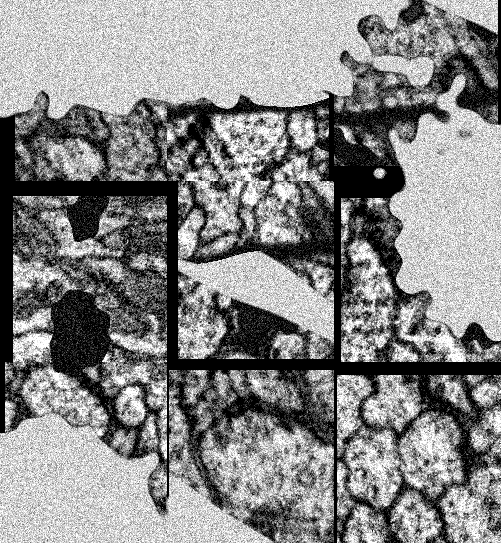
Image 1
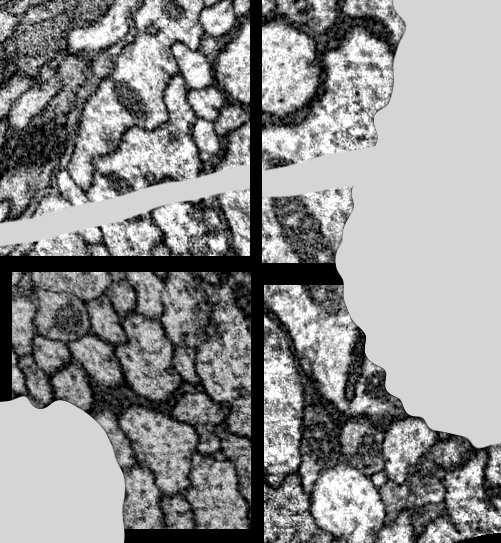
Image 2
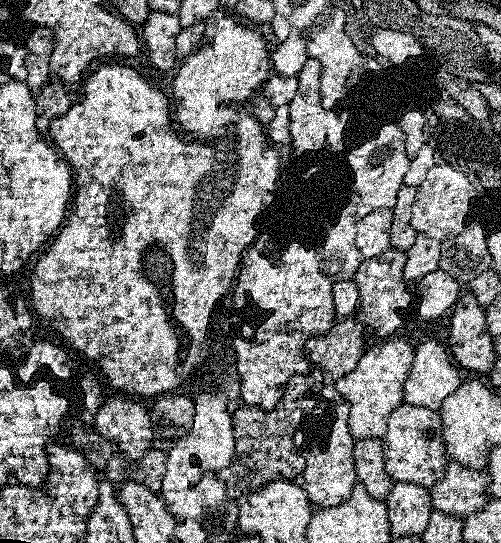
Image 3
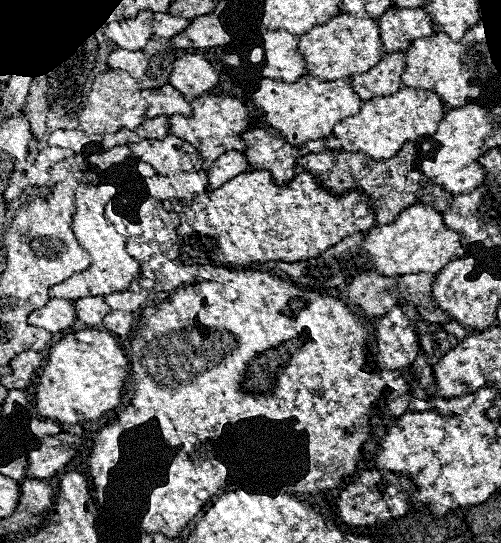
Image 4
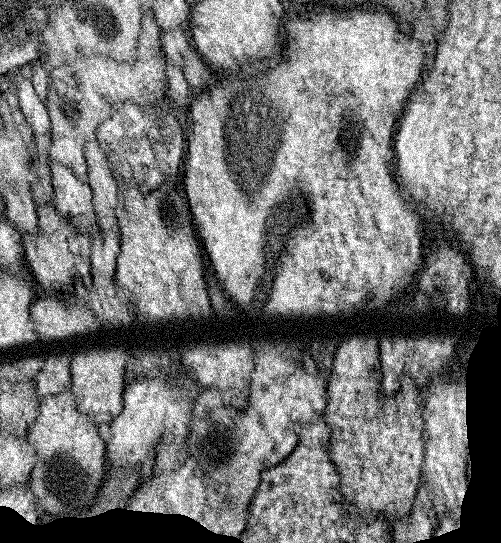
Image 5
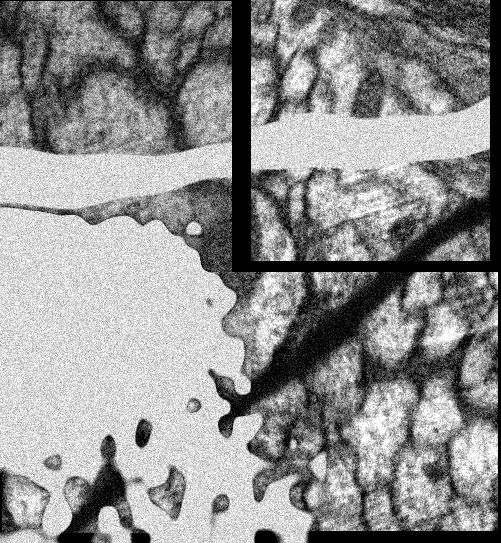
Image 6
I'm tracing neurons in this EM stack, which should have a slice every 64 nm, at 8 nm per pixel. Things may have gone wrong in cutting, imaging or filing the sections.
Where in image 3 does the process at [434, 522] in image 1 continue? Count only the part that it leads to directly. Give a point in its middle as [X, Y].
[462, 492]

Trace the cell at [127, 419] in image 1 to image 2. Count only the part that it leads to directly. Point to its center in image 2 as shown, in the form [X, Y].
[198, 74]

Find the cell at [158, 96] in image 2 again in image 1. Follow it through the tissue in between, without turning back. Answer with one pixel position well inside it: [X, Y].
[27, 297]

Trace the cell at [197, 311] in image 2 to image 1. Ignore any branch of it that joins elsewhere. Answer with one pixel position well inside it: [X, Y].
[187, 241]

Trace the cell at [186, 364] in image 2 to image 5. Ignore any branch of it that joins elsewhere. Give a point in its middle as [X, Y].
[104, 247]

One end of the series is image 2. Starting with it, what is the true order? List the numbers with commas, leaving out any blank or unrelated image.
2, 3, 6, 4, 5, 1

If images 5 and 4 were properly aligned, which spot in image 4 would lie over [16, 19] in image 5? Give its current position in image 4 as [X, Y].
[8, 163]

